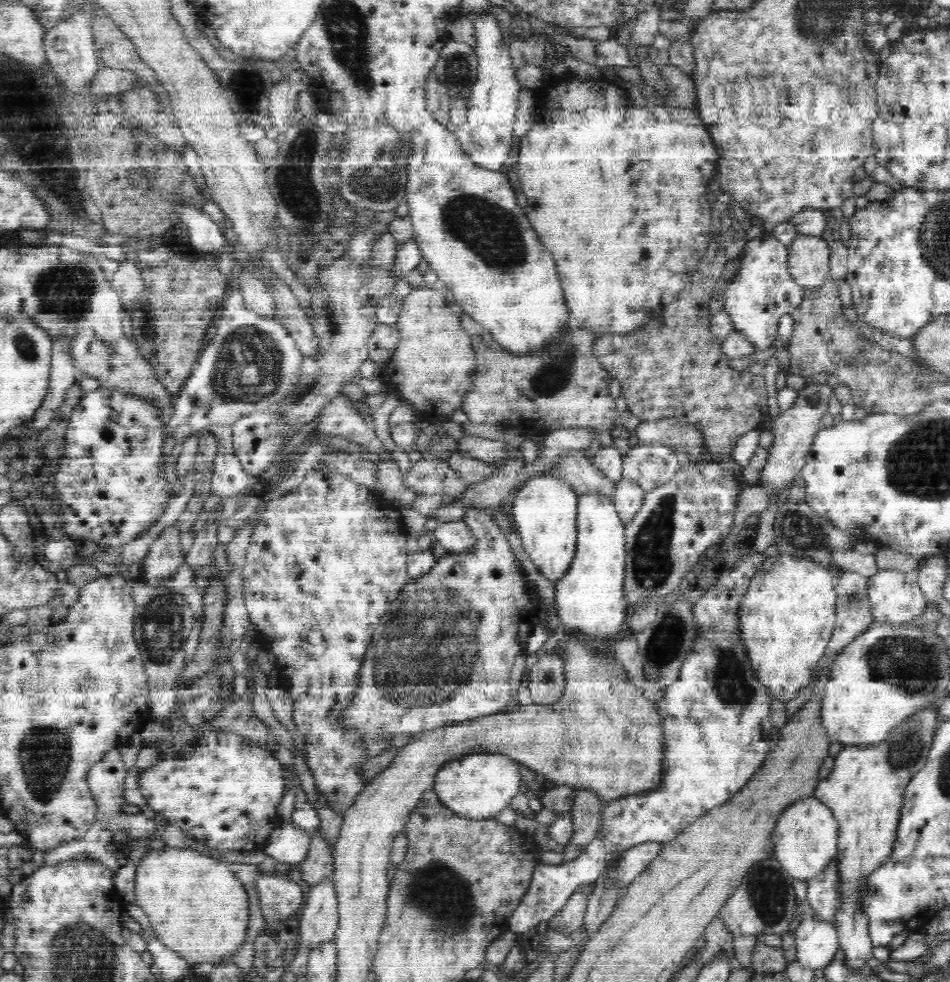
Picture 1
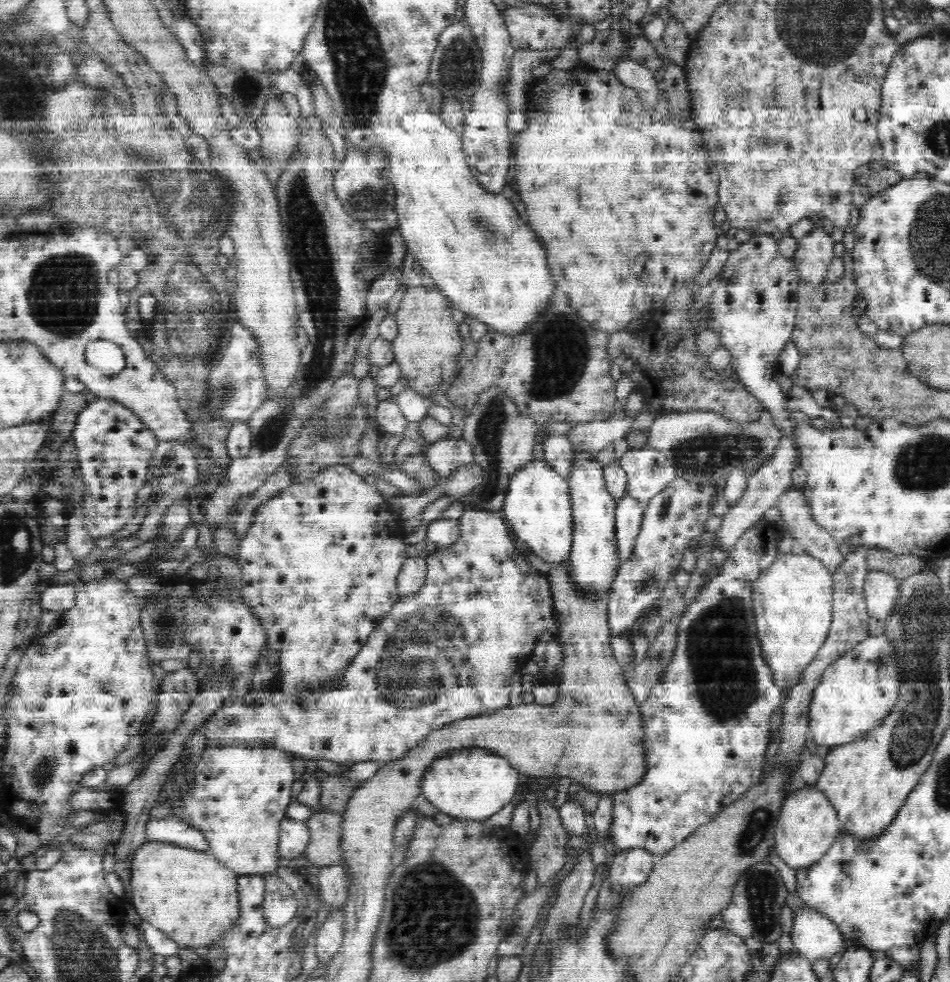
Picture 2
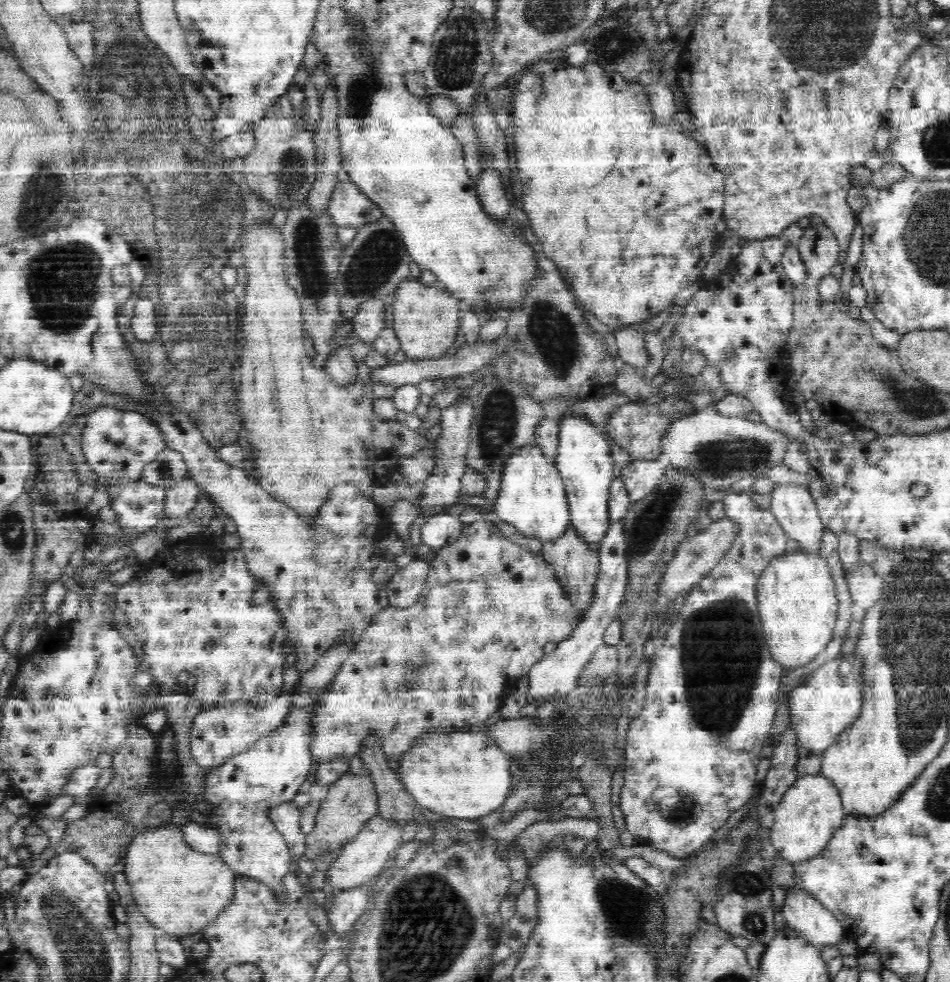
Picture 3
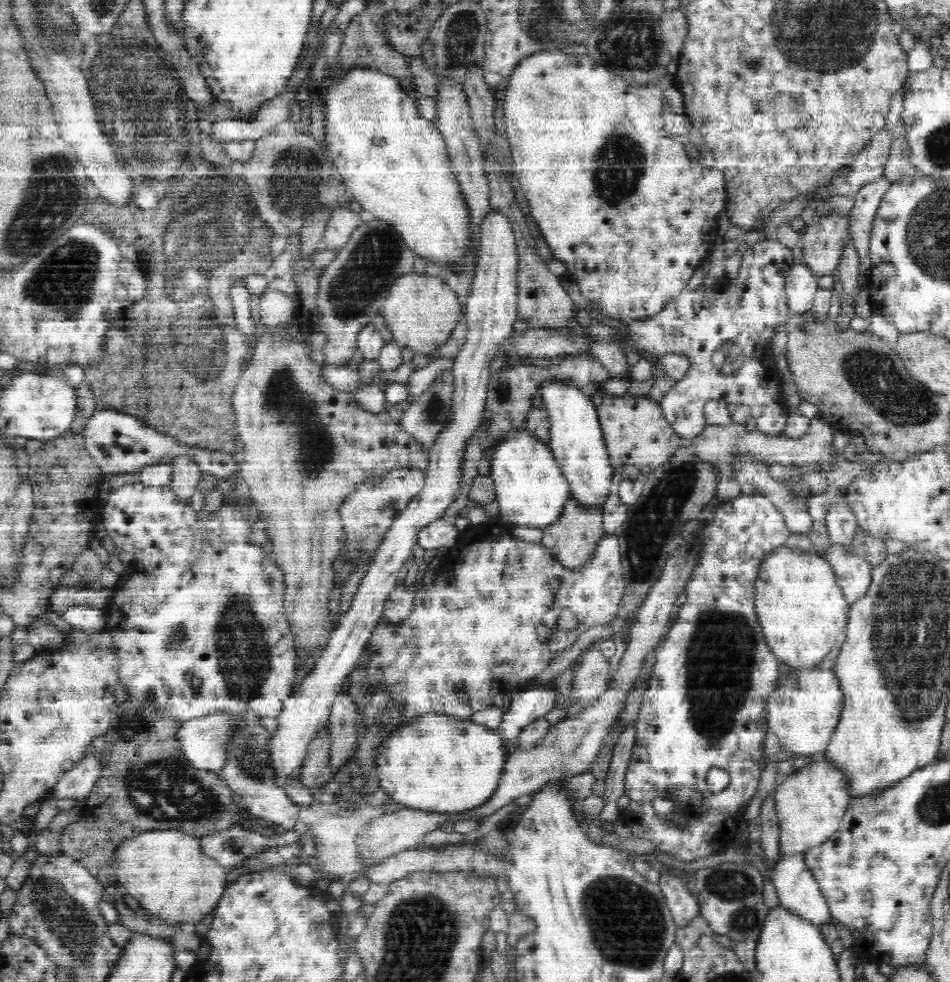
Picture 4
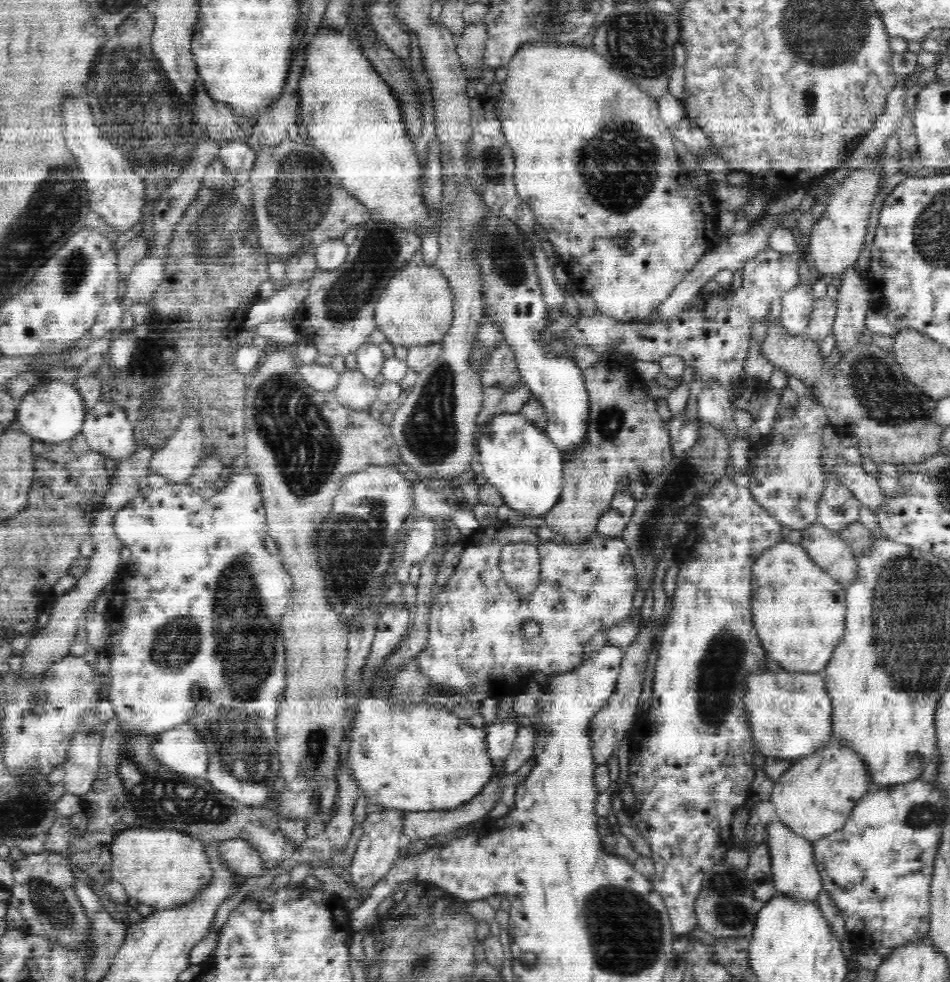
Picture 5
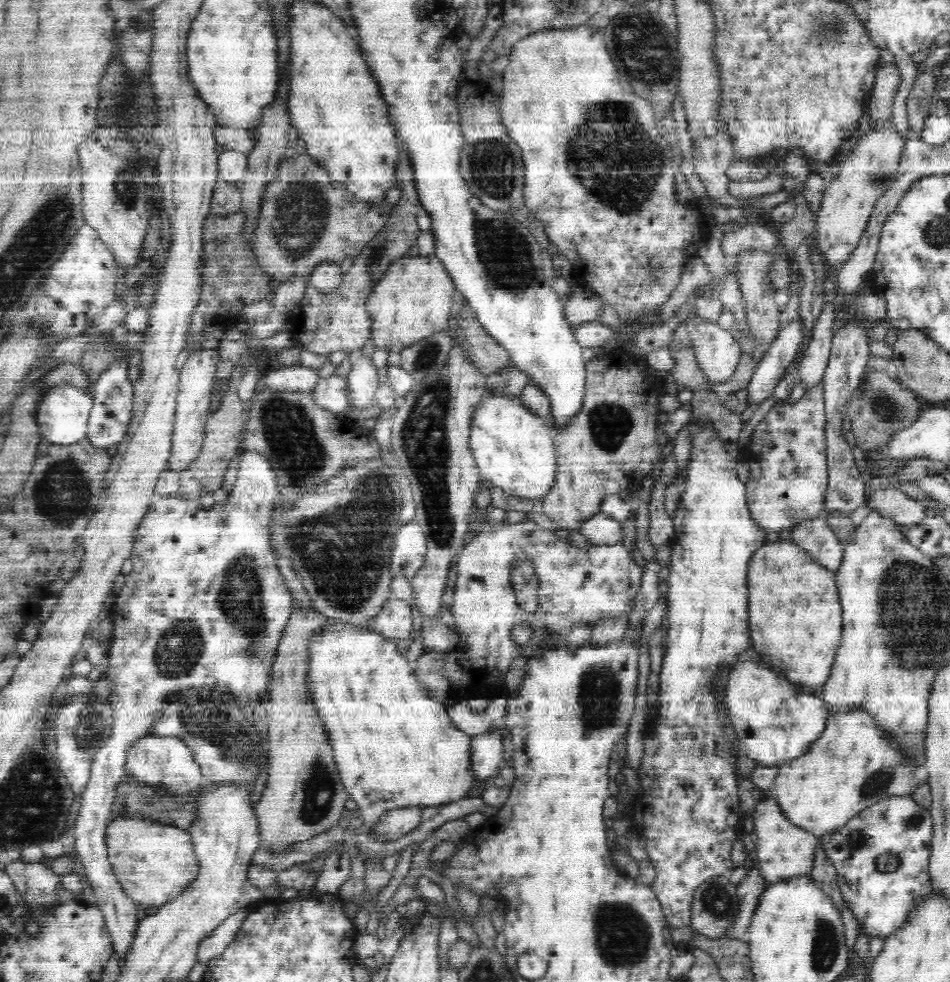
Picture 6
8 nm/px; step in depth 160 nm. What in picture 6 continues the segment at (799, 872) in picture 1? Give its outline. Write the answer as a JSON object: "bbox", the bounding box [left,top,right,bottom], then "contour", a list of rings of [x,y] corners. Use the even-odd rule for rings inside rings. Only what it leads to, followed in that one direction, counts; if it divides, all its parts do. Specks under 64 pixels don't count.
{"bbox":[770,714,916,837],"contour":[[[866,714],[831,715],[823,735],[813,742],[808,754],[781,765],[770,792],[788,821],[819,837],[840,830],[852,817],[878,800],[896,794],[910,794],[916,784],[914,773],[912,767],[906,767],[902,763],[900,753],[894,749],[894,745],[882,739],[880,731]]]}

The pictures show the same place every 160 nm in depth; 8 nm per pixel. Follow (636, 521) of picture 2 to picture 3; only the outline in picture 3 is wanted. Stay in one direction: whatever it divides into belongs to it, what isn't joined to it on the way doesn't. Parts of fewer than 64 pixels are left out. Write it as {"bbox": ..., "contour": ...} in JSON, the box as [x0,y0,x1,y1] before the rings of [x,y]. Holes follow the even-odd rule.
{"bbox":[525,518,629,712],"contour":[[[623,518],[612,520],[608,532],[599,548],[599,574],[600,580],[596,584],[596,602],[592,608],[588,608],[586,618],[575,627],[569,638],[558,642],[556,648],[550,654],[543,656],[534,662],[529,672],[528,703],[525,712],[533,712],[532,704],[537,698],[545,700],[562,701],[564,696],[576,688],[579,676],[583,668],[593,658],[598,648],[604,643],[604,630],[617,614],[618,608],[623,604],[625,590],[629,583],[628,572],[628,539],[626,538],[626,525]]]}

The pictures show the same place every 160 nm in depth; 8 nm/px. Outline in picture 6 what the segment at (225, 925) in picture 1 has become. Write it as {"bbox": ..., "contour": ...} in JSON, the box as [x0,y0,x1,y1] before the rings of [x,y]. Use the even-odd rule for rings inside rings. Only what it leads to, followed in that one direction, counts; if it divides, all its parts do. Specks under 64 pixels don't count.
{"bbox":[105,817,201,907],"contour":[[[136,817],[109,821],[105,831],[110,865],[124,892],[136,904],[162,907],[178,898],[199,875],[201,866],[188,831],[160,824],[154,826]]]}

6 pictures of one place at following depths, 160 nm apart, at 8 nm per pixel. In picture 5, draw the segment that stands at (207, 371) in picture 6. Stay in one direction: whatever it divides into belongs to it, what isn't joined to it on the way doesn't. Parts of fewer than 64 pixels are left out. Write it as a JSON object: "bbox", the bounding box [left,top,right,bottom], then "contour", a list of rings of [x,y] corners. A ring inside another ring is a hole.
{"bbox":[144,417,203,484],"contour":[[[188,417],[160,450],[153,451],[144,471],[165,476],[170,483],[188,484],[203,459],[198,421]]]}

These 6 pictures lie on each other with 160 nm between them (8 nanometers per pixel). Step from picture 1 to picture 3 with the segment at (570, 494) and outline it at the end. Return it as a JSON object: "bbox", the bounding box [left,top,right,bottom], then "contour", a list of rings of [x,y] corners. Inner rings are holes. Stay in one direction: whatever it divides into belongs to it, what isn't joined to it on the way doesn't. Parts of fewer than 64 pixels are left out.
{"bbox":[492,445,571,543],"contour":[[[536,445],[520,450],[506,463],[499,495],[492,510],[526,538],[534,538],[542,543],[556,542],[571,528],[569,502],[563,478],[555,461],[547,459]]]}

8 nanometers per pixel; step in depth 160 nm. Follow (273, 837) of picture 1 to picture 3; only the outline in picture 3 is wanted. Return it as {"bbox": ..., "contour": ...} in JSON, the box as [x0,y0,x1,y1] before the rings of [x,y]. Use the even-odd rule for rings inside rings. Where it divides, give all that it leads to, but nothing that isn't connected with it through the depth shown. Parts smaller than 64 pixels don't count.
{"bbox":[271,803,306,860],"contour":[[[292,803],[277,806],[271,812],[272,822],[284,837],[294,860],[304,858],[306,835],[300,830],[300,811]]]}

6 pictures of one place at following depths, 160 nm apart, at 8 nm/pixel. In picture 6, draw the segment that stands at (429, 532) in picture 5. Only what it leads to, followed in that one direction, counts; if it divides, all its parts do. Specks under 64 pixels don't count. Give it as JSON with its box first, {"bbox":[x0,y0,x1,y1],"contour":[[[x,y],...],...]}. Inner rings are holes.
{"bbox":[391,521,427,580],"contour":[[[418,521],[402,525],[395,536],[396,545],[391,556],[391,574],[411,580],[424,566],[427,540]]]}

